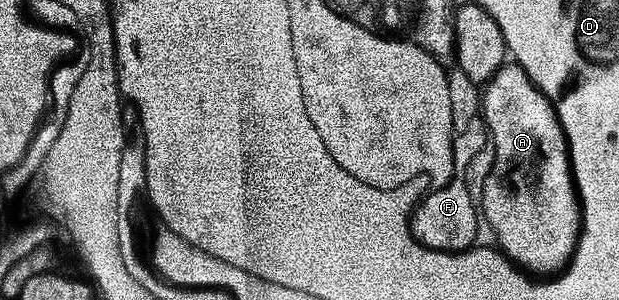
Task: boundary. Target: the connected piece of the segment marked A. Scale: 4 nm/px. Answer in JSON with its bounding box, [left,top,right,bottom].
[480,63,581,275]

